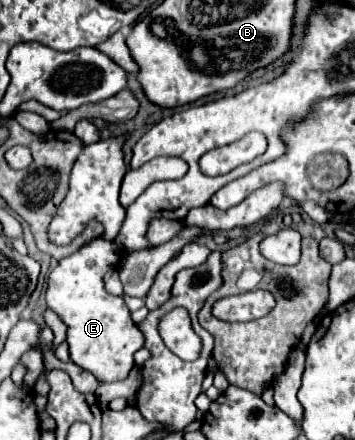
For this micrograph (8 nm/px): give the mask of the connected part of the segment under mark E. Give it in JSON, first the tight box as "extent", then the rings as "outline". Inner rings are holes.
{"extent":[46,238,144,382],"outline":[[[96,238],[84,244],[72,256],[66,256],[50,272],[46,288],[46,304],[68,326],[70,358],[76,366],[96,376],[98,382],[124,380],[134,366],[134,352],[144,346],[140,328],[132,322],[130,310],[122,298],[112,296],[104,288],[104,274],[118,264],[118,248],[114,242]]]}

